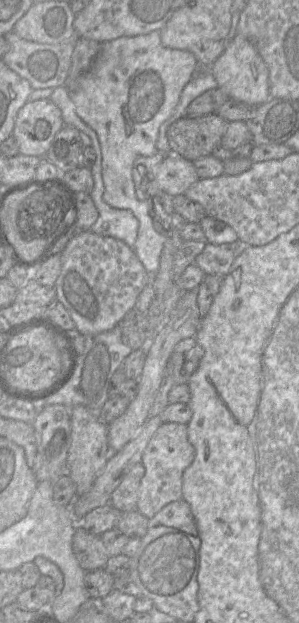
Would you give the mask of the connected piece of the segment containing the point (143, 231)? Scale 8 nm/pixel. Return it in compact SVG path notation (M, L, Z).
M155 30L148 34L119 37L101 43L90 70L69 84L69 97L76 107L77 115L96 132L100 141L105 187L103 199L114 208L132 211L138 219L139 230L134 251L151 276L159 269L166 237L155 229L147 201L137 196L133 181L133 166L138 157L152 156L158 151L159 128L172 115L184 87L198 71L198 61L193 53L164 47L161 43L160 30Z

